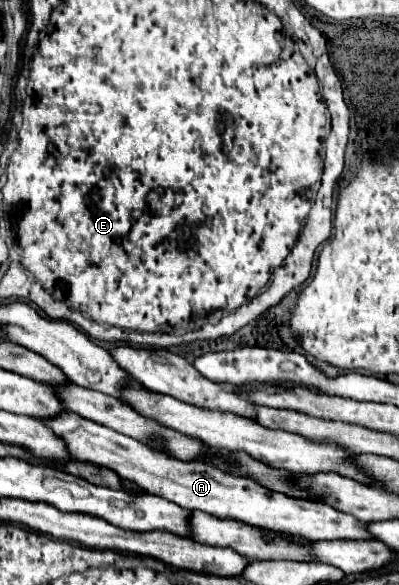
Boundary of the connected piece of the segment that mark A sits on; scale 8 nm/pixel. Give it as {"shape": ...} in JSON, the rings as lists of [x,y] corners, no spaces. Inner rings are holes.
{"shape":[[[63,411],[63,415],[55,415],[55,419],[39,419],[39,421],[47,423],[47,427],[51,427],[51,431],[55,431],[55,435],[59,435],[59,439],[67,443],[67,451],[73,459],[109,467],[117,471],[121,479],[133,481],[137,487],[145,489],[147,493],[165,497],[185,509],[199,509],[209,515],[239,519],[253,527],[265,527],[265,529],[297,535],[309,541],[371,537],[363,527],[363,521],[339,513],[337,509],[325,503],[311,501],[311,499],[291,499],[289,495],[279,495],[277,491],[267,491],[267,487],[259,487],[259,483],[255,483],[253,479],[235,477],[231,473],[223,473],[203,463],[183,463],[165,453],[161,455],[159,451],[151,451],[151,447],[147,447],[145,443],[139,443],[137,439],[129,439],[127,435],[111,431],[71,411]]]}

